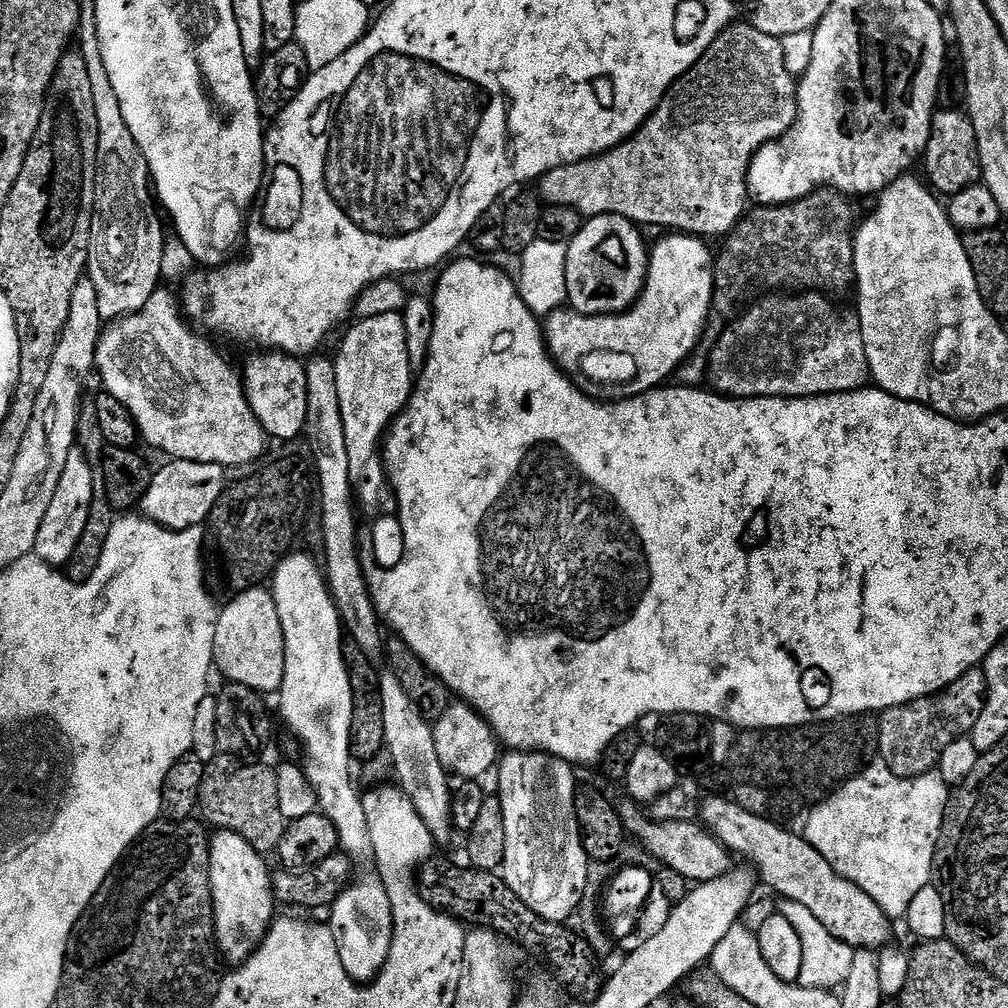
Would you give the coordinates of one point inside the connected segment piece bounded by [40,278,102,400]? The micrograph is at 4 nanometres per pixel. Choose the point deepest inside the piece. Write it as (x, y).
(74, 359)

